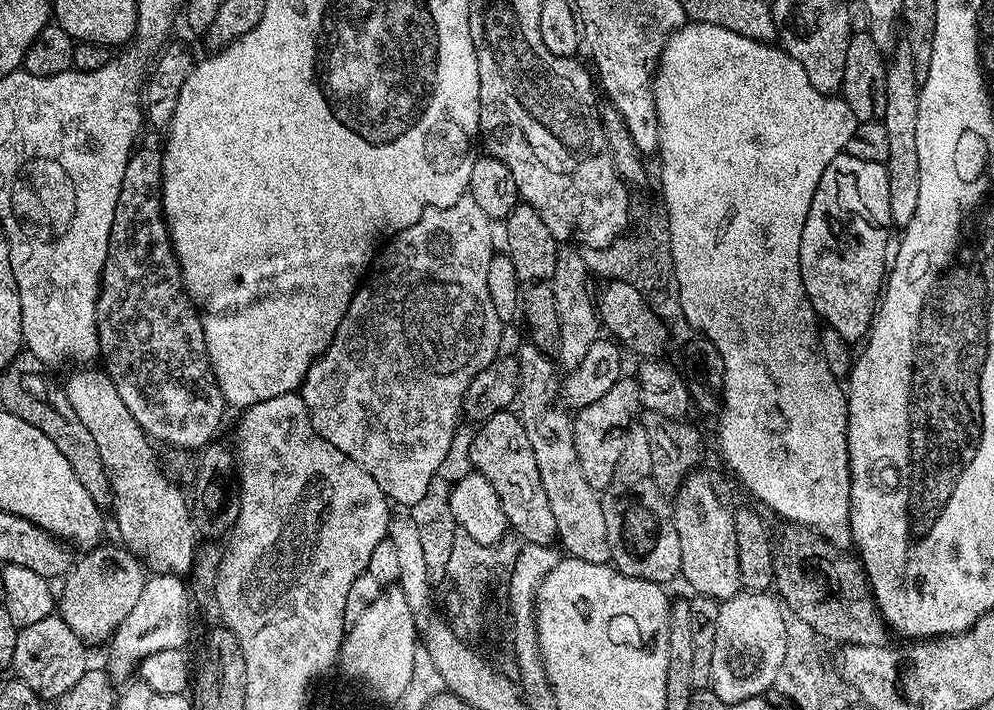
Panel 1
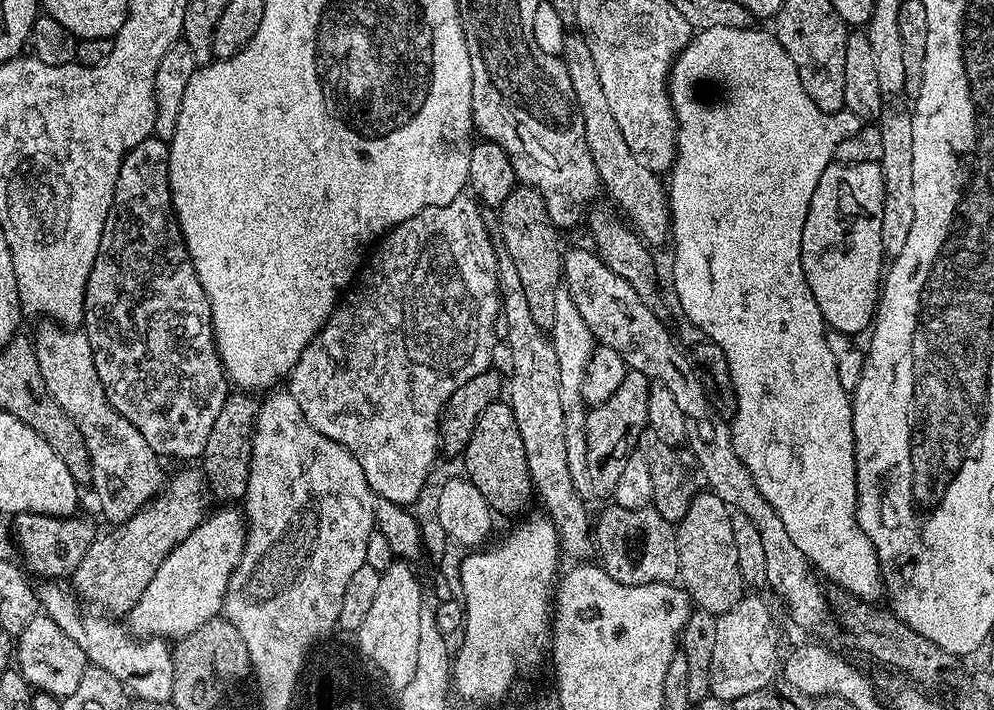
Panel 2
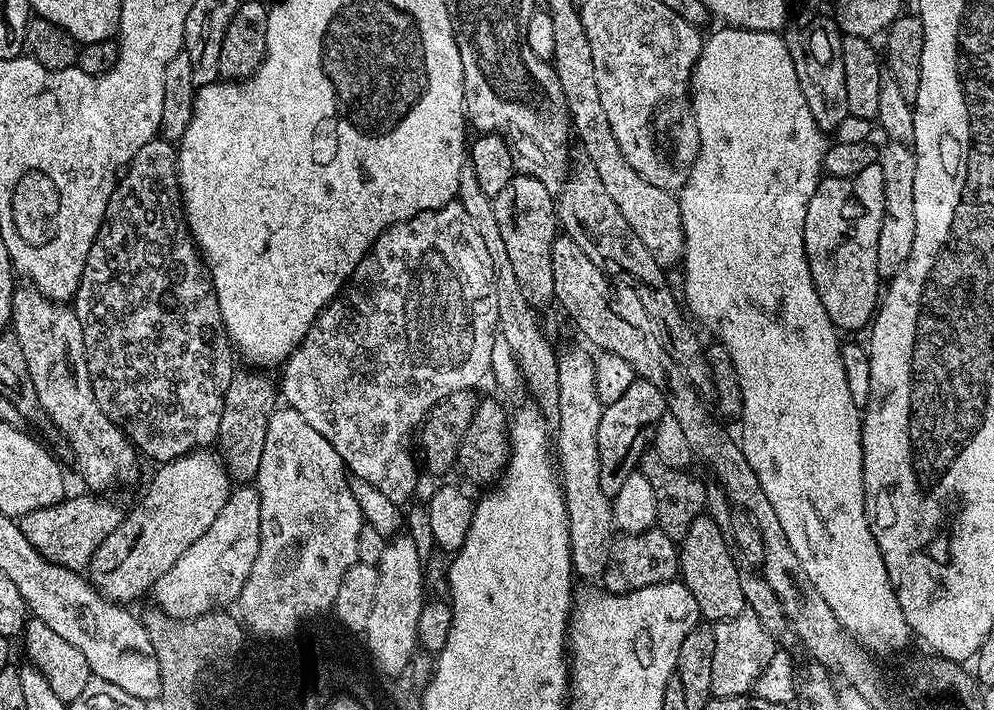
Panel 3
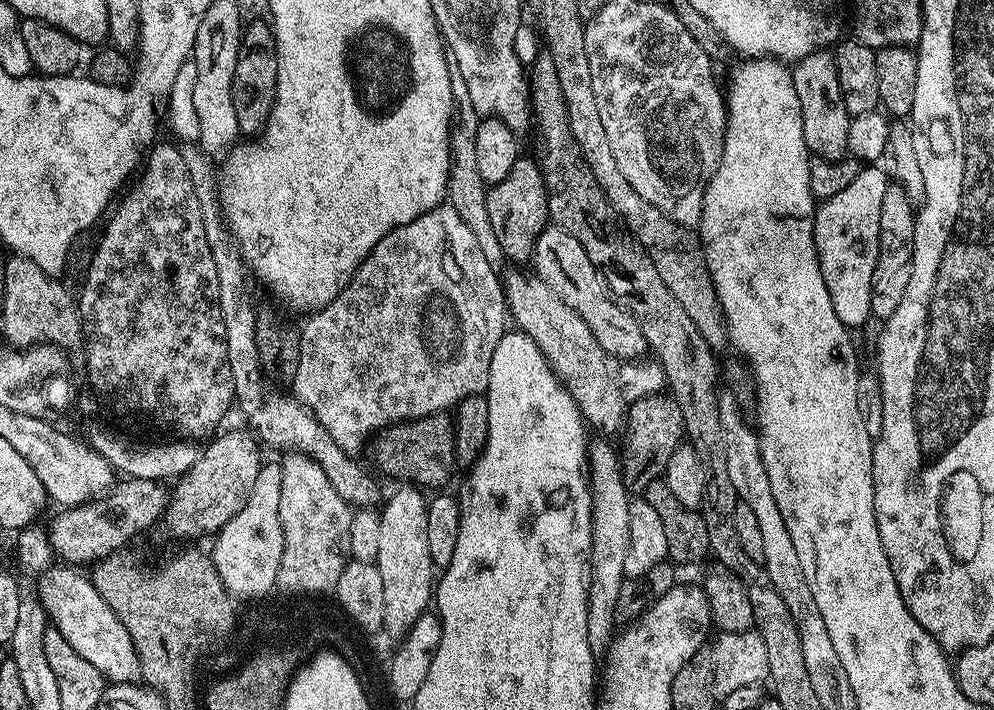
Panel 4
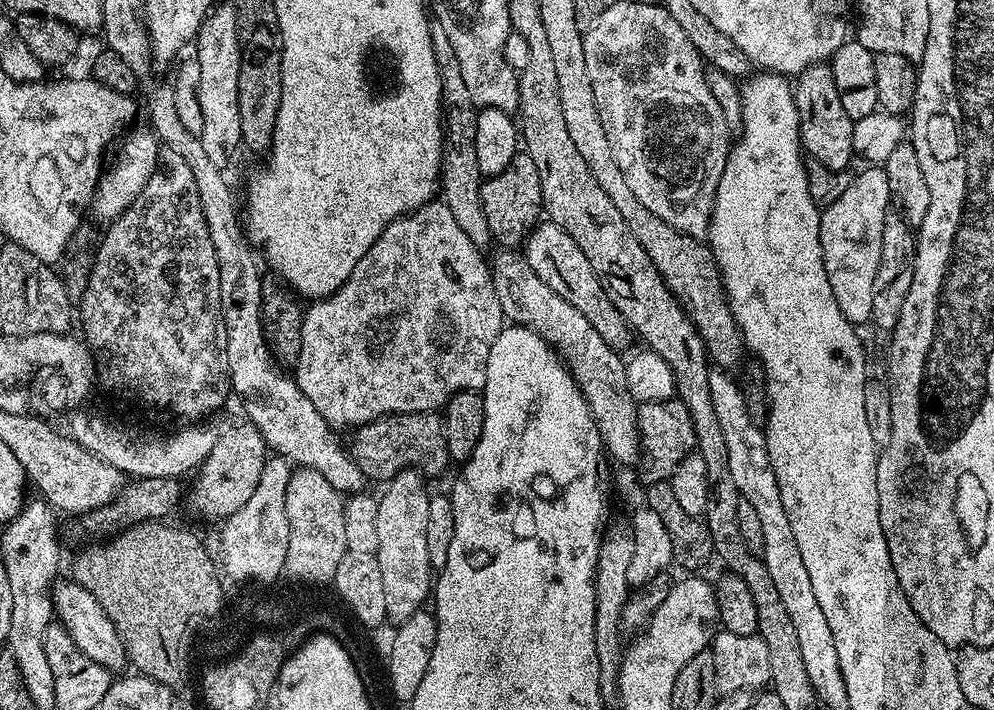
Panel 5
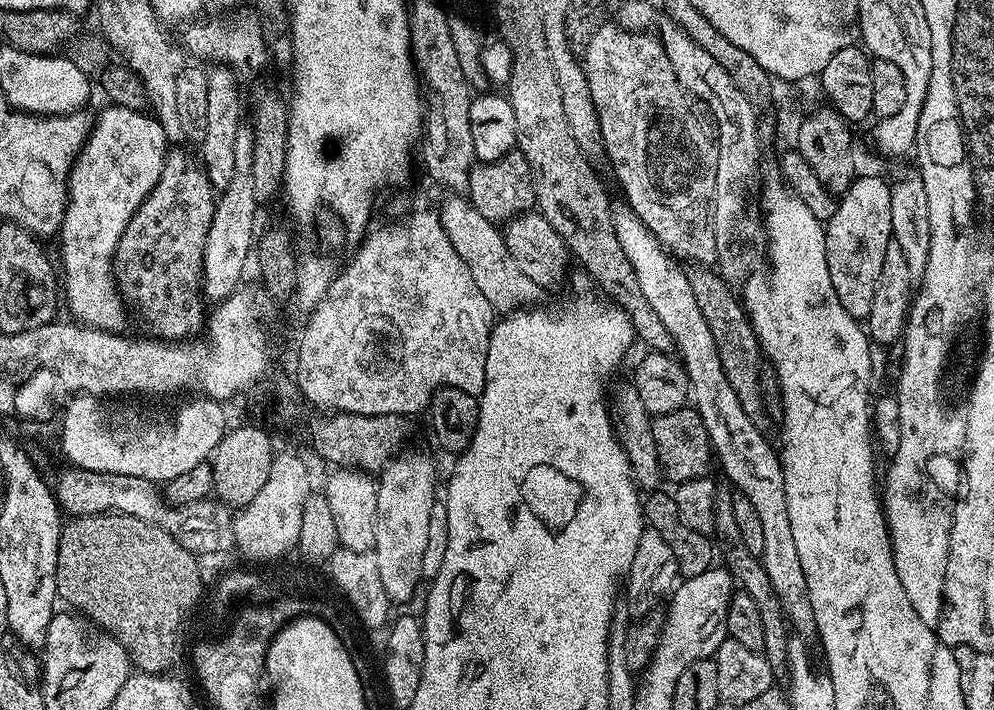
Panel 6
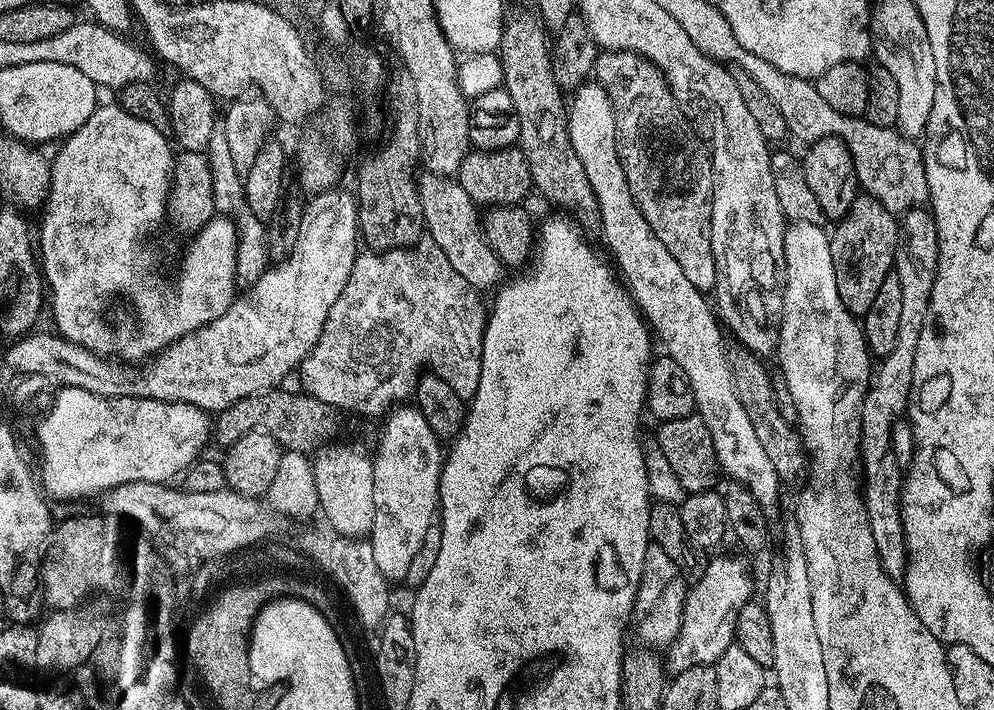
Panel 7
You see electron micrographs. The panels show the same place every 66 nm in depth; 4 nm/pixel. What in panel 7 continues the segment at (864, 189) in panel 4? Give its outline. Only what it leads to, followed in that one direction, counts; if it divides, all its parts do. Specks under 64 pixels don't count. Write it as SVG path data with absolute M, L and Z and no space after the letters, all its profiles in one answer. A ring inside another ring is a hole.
M867 194L857 195L850 210L830 232L830 258L834 258L834 278L838 282L838 298L846 310L863 318L870 310L870 302L878 295L878 286L886 282L896 263L898 220L882 202Z

